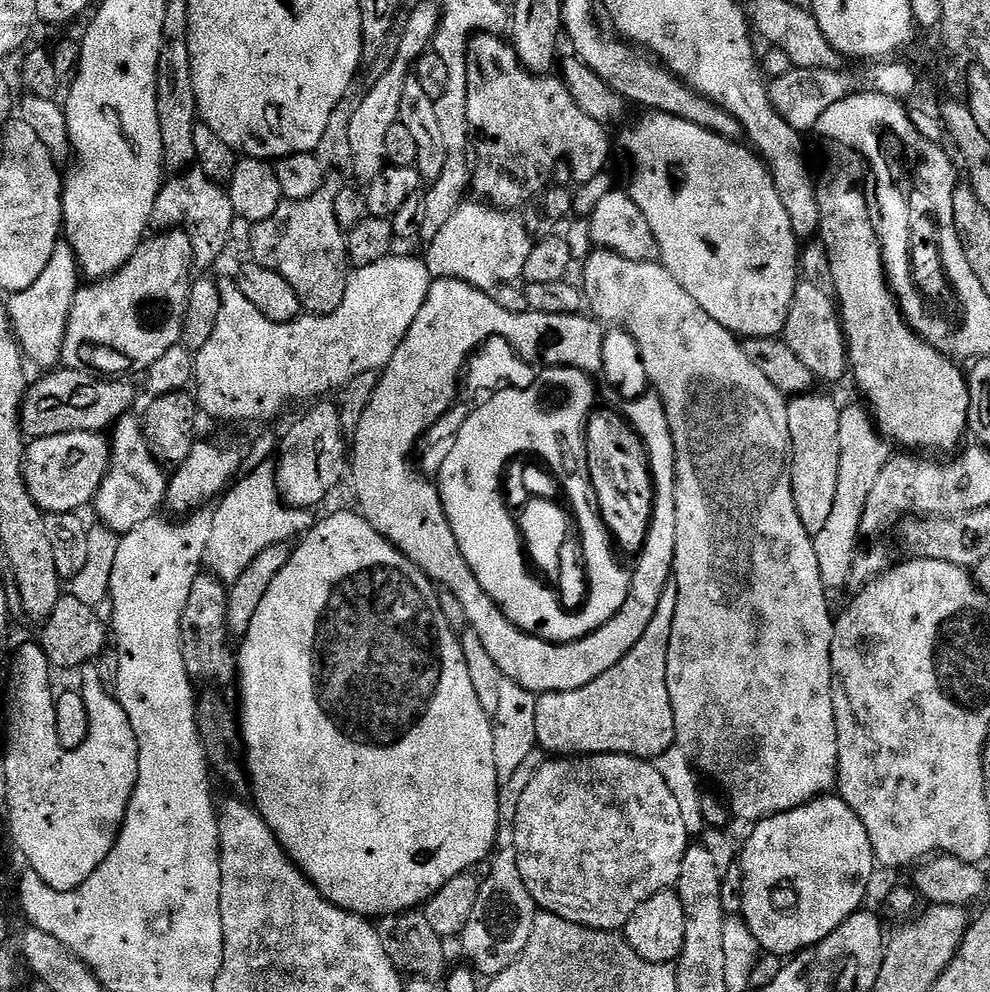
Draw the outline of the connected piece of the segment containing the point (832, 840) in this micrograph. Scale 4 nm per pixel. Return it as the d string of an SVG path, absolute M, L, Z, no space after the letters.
M839 794L820 796L789 812L755 821L753 828L756 829L749 834L744 853L738 856L740 872L744 875L742 918L765 953L791 958L822 943L846 918L861 911L860 903L868 896L878 861L862 818L858 818Z

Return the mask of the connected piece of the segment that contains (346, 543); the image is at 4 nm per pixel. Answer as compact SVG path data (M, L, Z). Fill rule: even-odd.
M359 511L336 512L333 516L326 517L325 520L317 519L313 523L312 529L304 533L295 547L291 549L286 566L282 566L278 578L274 578L274 582L270 582L270 590L266 590L266 598L262 598L262 606L258 606L258 614L254 614L248 632L242 637L241 644L244 645L241 648L239 645L238 648L238 685L240 684L238 719L242 725L250 796L253 796L251 799L254 801L256 811L266 822L266 826L270 826L270 830L283 846L284 853L300 867L300 871L308 877L309 882L334 906L365 918L383 918L397 912L419 909L427 904L428 899L434 893L442 890L442 886L446 886L446 882L450 882L450 878L461 876L462 873L475 869L475 864L482 863L484 859L485 863L497 847L496 839L500 836L500 824L502 825L500 814L502 782L498 778L498 770L494 766L494 734L492 733L490 713L482 708L478 694L474 692L470 673L467 670L466 654L460 645L460 636L452 629L450 622L446 622L446 614L442 614L437 585L428 579L428 575L417 564L410 563L392 543L386 538L382 538L382 534L378 534L378 530L374 530L374 526L370 526L370 522L366 522L366 518L361 516Z

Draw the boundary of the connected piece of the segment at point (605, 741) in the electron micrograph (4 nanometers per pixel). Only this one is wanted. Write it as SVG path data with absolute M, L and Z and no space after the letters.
M675 582L662 590L662 599L646 634L602 678L569 692L537 695L534 730L537 745L556 758L601 756L617 752L619 756L637 756L654 761L676 742L674 710L666 686L666 662L670 658L670 630L674 630L674 610L678 610L678 586Z

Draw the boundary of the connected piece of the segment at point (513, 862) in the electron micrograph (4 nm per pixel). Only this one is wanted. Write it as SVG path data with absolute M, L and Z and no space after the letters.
M501 847L491 857L492 869L488 877L483 877L478 906L474 906L474 914L470 914L470 922L466 922L466 930L462 934L464 952L473 960L471 963L477 973L484 968L497 968L501 972L520 957L522 950L526 950L526 942L530 942L530 930L538 911L530 890L526 890L526 882L522 882L515 847L507 847Z

